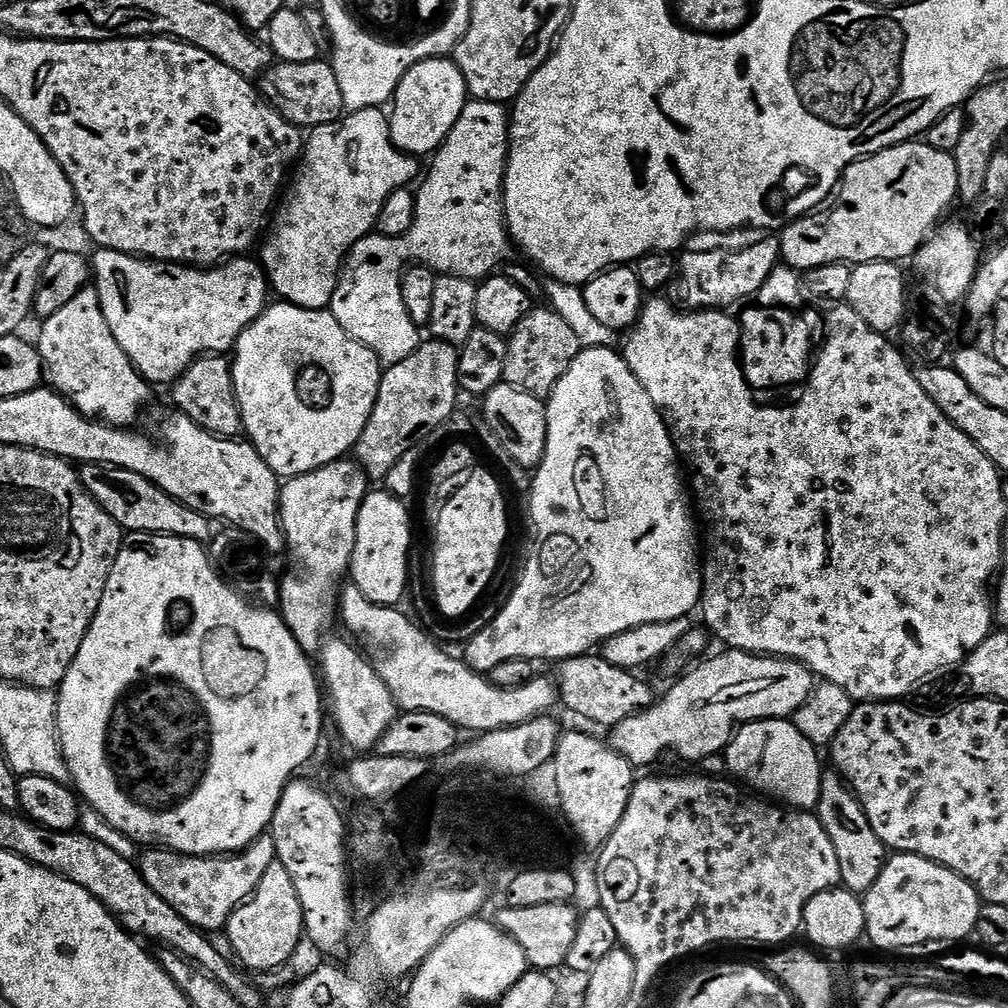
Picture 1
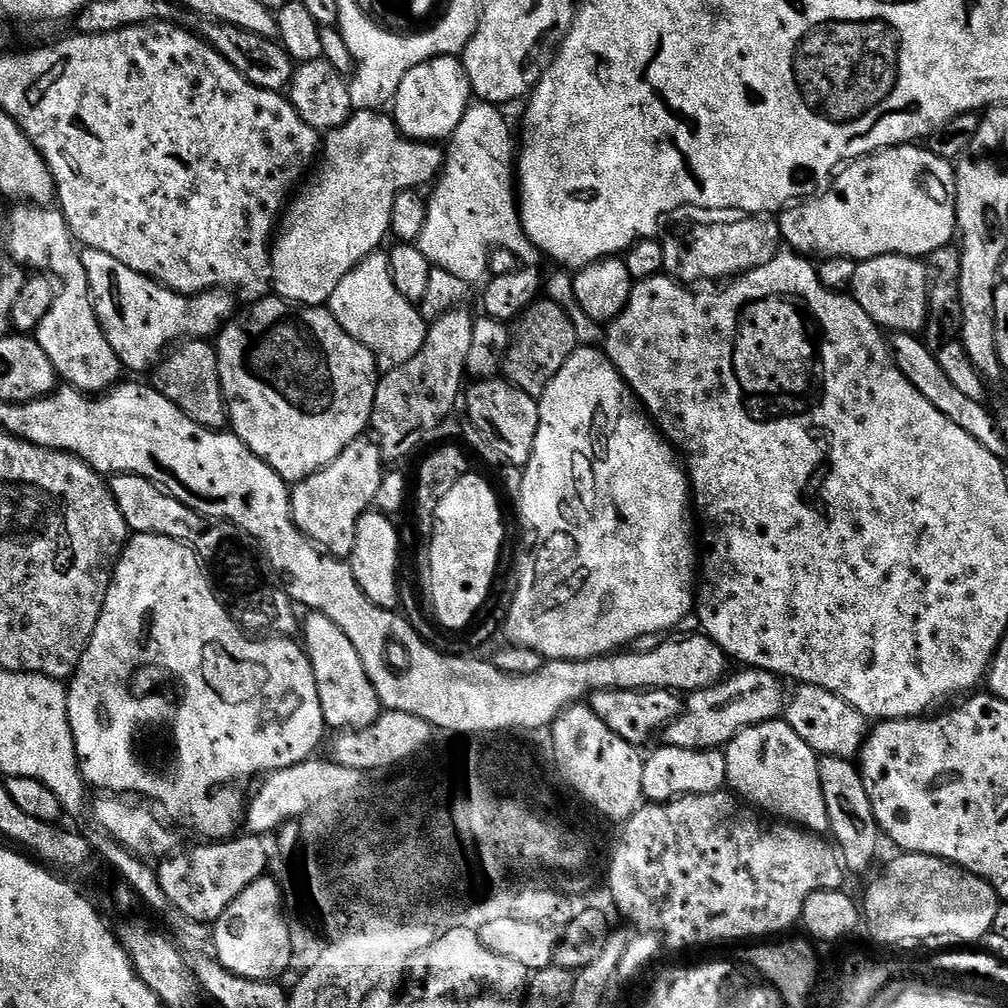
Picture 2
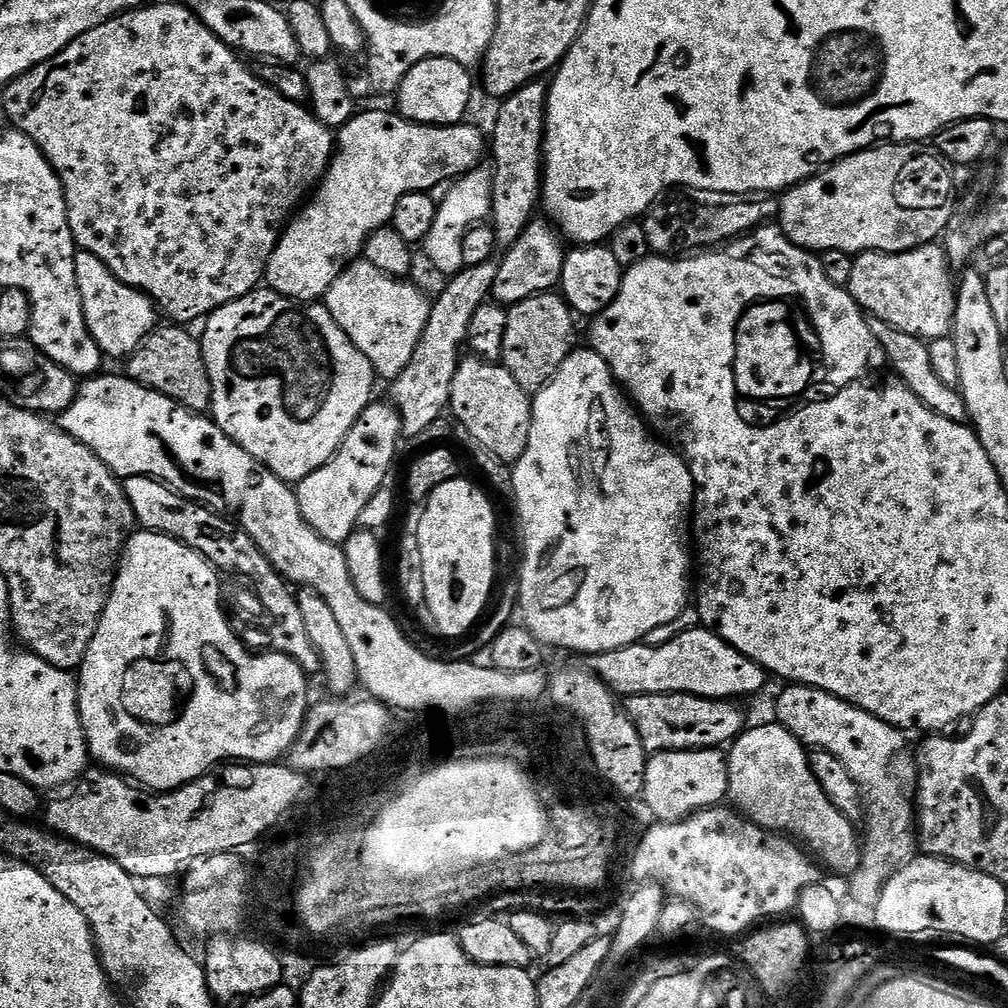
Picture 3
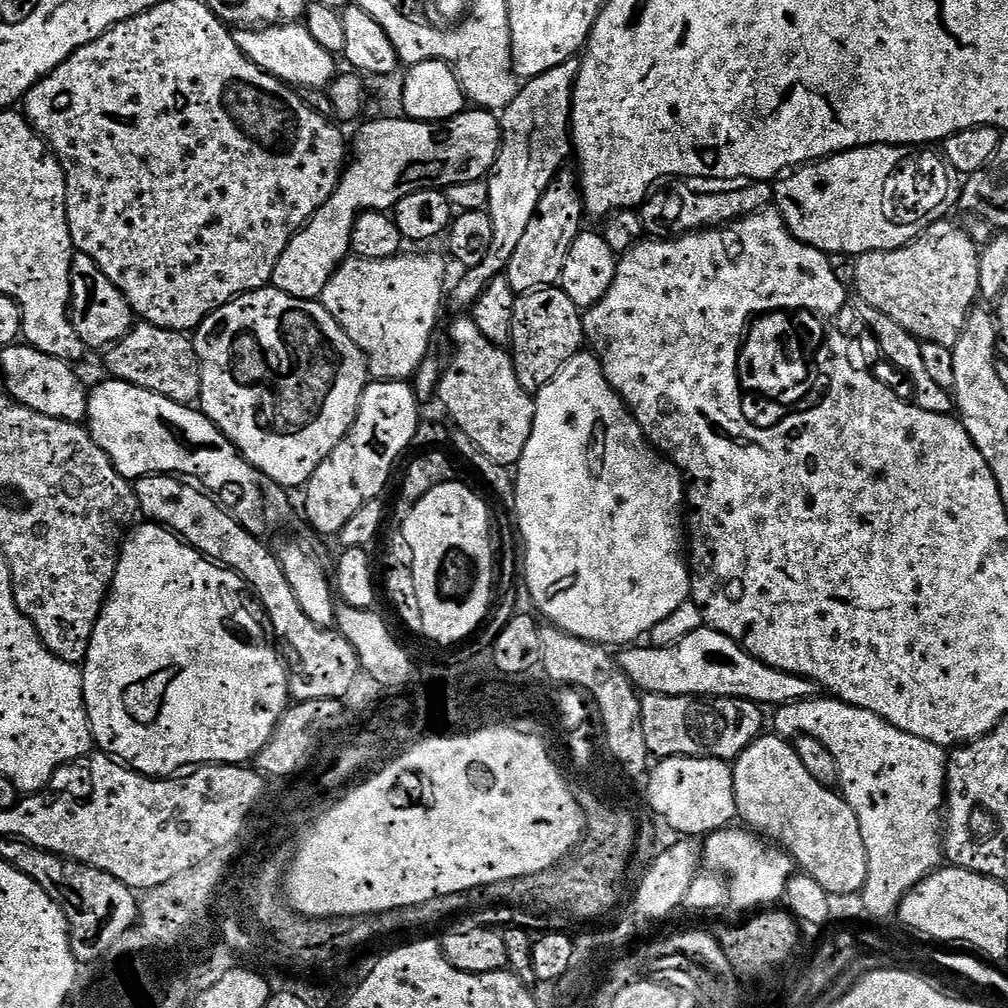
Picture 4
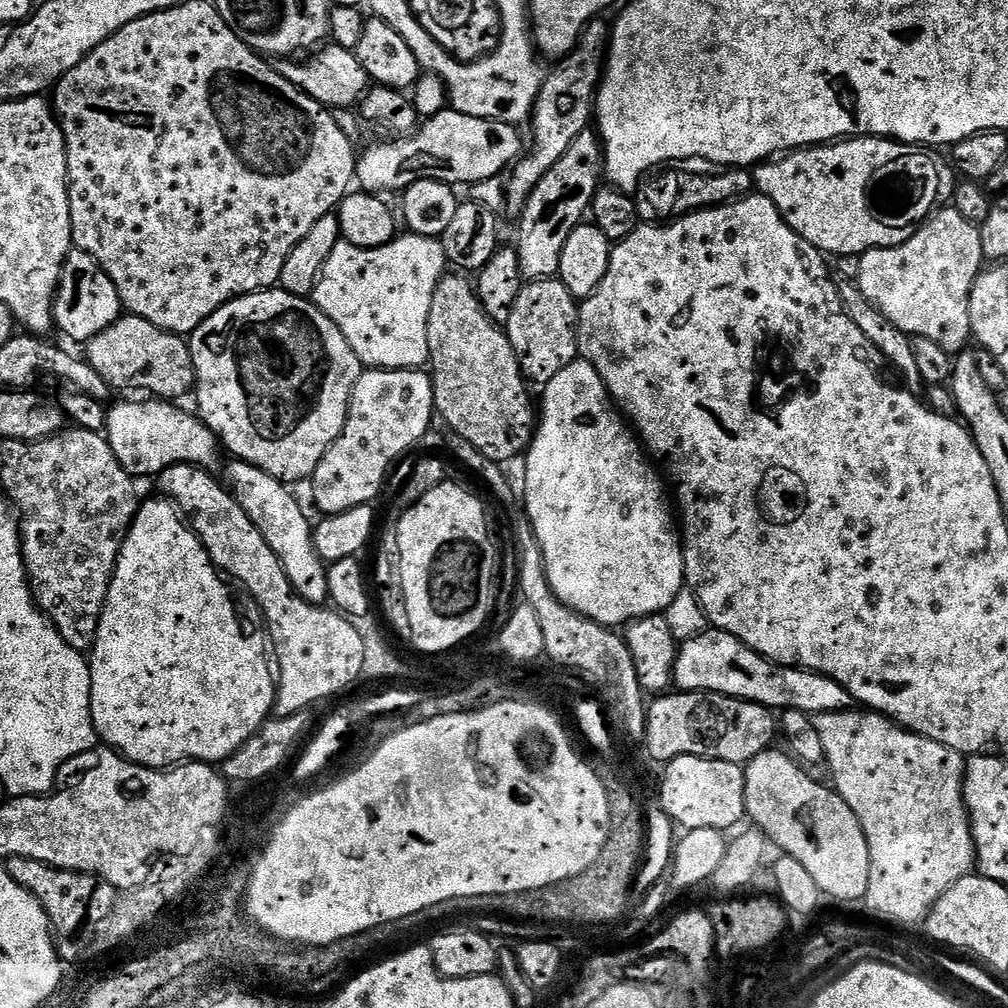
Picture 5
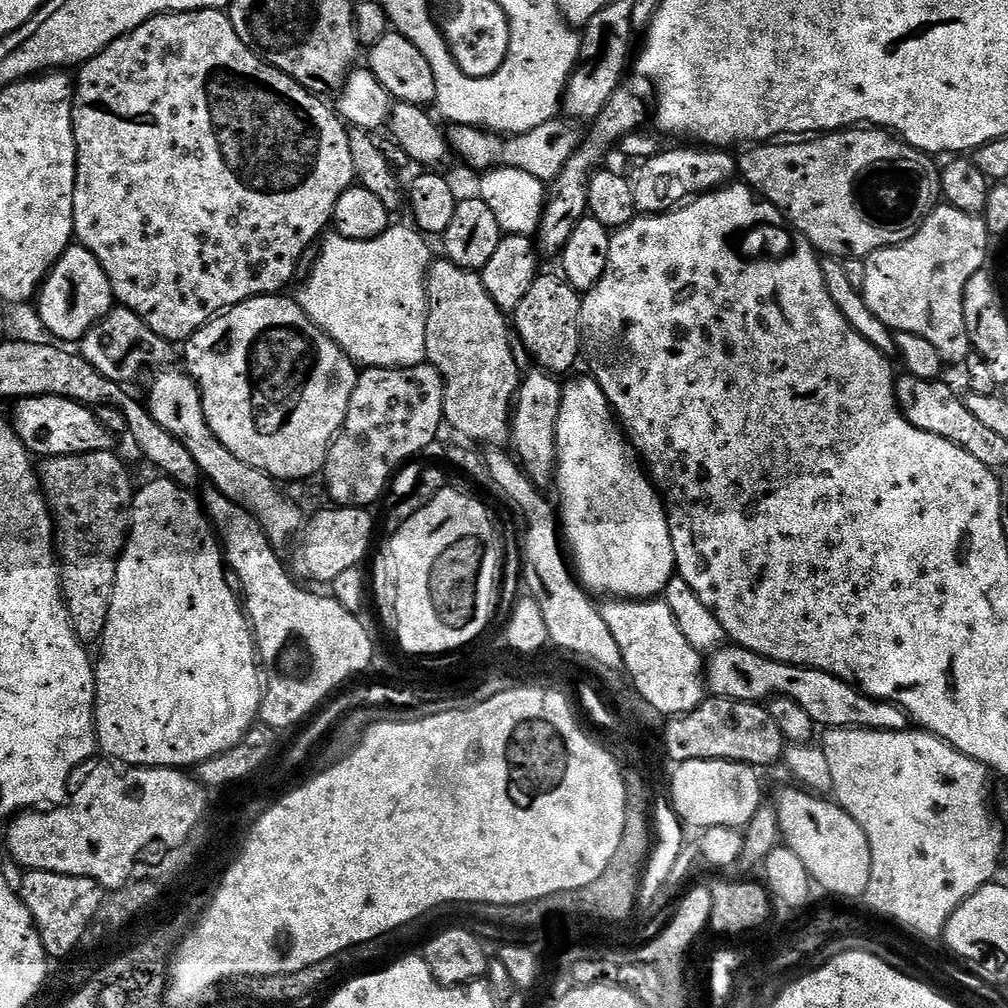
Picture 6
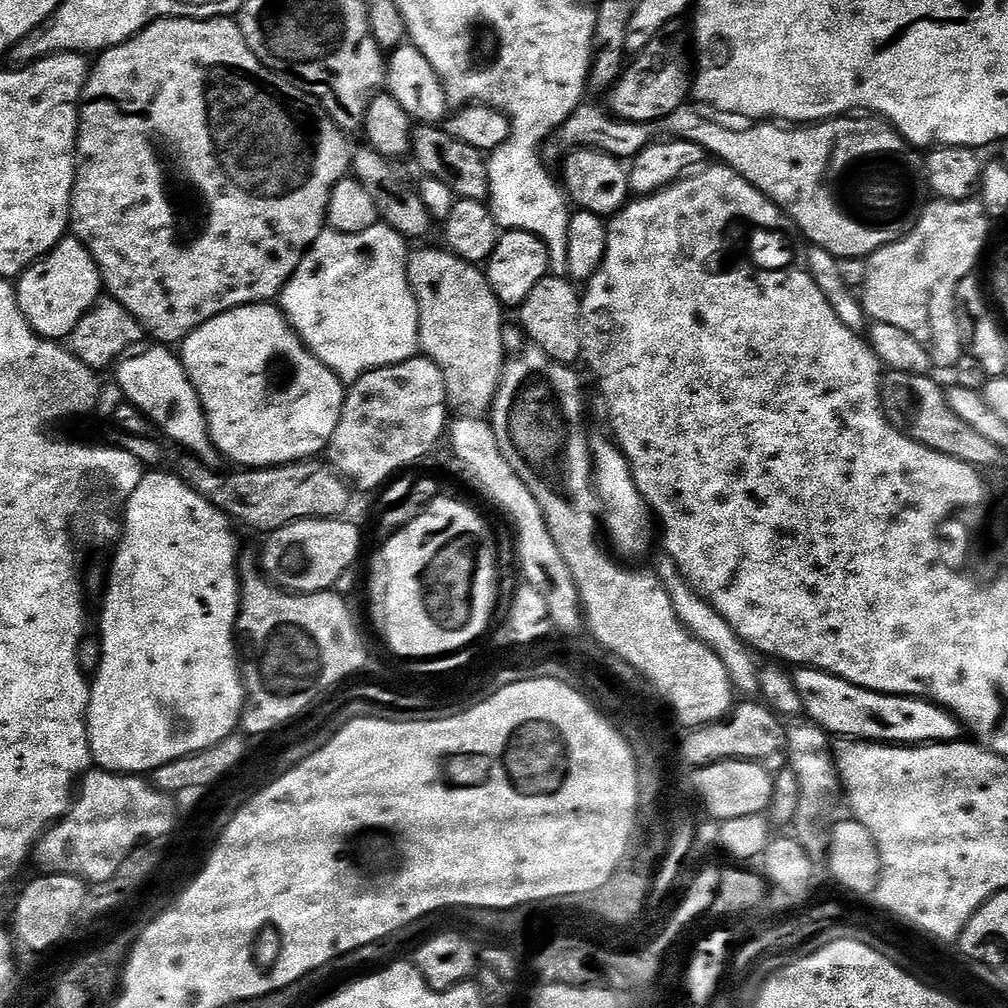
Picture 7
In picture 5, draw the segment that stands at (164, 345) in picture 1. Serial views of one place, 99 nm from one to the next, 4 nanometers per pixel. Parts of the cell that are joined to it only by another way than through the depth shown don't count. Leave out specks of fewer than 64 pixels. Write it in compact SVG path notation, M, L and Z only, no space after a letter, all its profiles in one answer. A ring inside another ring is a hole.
M69 252L60 275L60 285L56 288L56 299L52 301L52 318L58 332L60 328L62 335L87 342L102 334L102 330L119 320L121 315L122 305L118 290L101 270L99 262L85 252Z

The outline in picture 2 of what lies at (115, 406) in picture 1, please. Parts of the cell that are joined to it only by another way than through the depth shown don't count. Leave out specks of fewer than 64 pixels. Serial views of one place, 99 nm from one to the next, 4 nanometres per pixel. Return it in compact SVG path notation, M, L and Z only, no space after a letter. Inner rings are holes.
M56 206L20 207L24 208L13 207L10 212L11 259L15 263L17 260L18 263L25 264L25 266L20 265L25 269L36 268L32 270L40 274L51 274L59 284L56 300L50 306L46 318L42 318L42 322L36 327L34 339L42 346L42 350L46 350L46 358L50 358L57 377L65 385L76 388L85 394L103 394L121 383L122 365L118 354L114 354L114 346L110 346L96 317L96 311L92 305L92 291L88 285L88 275L80 261L78 245L72 232L68 229L68 223L64 220L64 213Z

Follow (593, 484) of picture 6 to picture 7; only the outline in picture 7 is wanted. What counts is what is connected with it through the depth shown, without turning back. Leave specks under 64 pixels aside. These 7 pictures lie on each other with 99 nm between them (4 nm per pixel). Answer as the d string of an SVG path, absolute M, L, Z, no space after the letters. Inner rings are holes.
M611 439L591 441L592 446L592 471L599 507L602 509L602 524L608 527L608 536L612 539L611 547L616 547L615 555L628 562L636 562L639 556L644 556L652 548L652 524L654 528L654 517L652 509L642 498L638 486L632 477L632 468L628 465L628 459L620 451L619 447Z

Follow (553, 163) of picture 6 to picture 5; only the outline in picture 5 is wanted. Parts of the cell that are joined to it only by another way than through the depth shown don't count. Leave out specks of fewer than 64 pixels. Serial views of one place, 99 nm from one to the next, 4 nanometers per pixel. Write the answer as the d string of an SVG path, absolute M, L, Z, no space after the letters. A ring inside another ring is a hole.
M448 106L436 116L427 117L412 135L389 139L389 144L372 144L365 152L361 151L356 161L356 180L363 191L373 194L388 194L384 192L400 194L414 182L423 179L437 180L453 186L461 186L460 184L471 186L495 180L501 174L507 173L525 151L526 140L525 137L524 140L520 137L520 131L515 124L498 122L490 118L474 118Z

